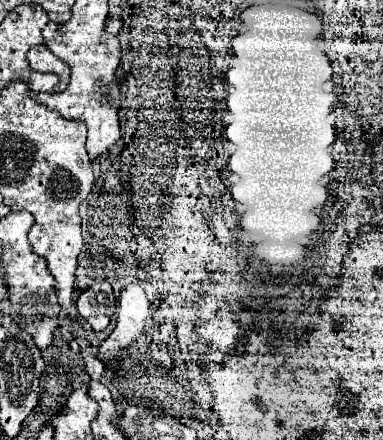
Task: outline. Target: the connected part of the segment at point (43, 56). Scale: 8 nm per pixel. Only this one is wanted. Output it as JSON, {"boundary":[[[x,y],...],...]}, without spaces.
{"boundary":[[[44,45],[32,47],[28,51],[28,61],[30,61],[34,71],[55,73],[60,77],[60,81],[54,90],[56,93],[63,92],[67,88],[70,79],[70,68],[62,59],[52,55],[52,51],[48,51],[48,47],[44,47]]]}

